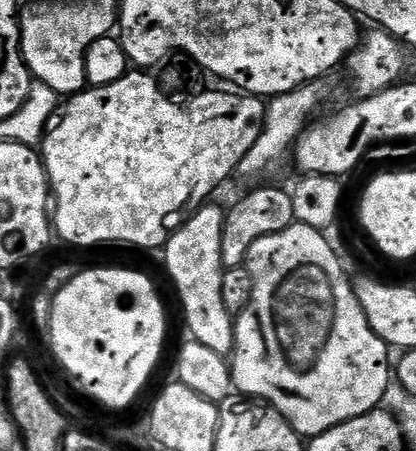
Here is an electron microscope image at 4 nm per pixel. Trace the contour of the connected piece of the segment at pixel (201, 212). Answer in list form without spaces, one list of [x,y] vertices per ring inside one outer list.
[[[207,203],[195,208],[171,232],[170,239],[164,246],[164,254],[166,253],[166,269],[178,288],[179,299],[182,300],[182,313],[190,328],[189,336],[204,343],[204,347],[216,351],[221,357],[229,358],[234,351],[235,318],[228,307],[224,307],[224,295],[220,295],[224,272],[220,259],[220,239],[226,214],[223,206],[214,204]]]

